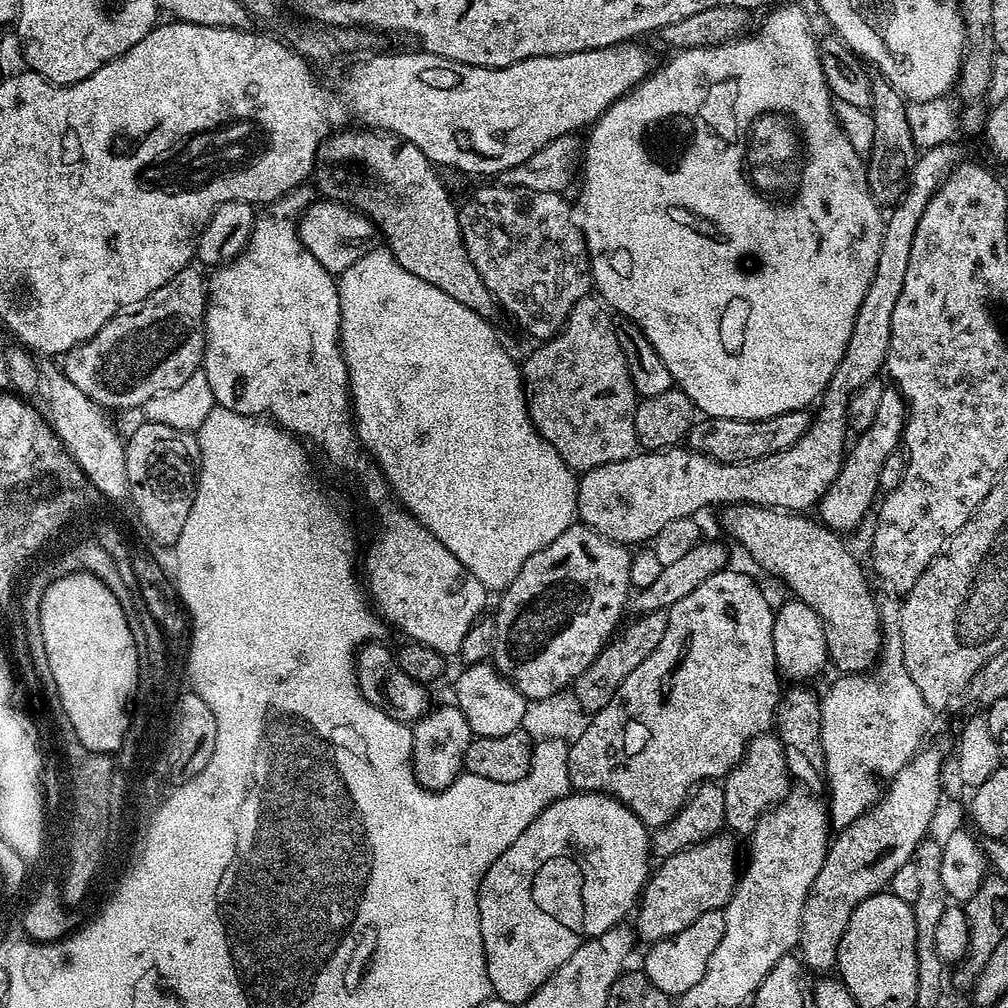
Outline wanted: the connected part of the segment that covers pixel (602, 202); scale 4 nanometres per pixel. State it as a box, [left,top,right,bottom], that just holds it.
[578,4,886,420]

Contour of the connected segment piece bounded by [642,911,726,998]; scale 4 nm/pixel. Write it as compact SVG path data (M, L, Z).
M723 911L707 912L698 918L686 930L674 934L665 940L655 941L652 948L644 956L642 970L665 994L673 998L683 996L686 990L698 986L702 982L702 974L706 974L706 966L710 962L710 954L718 950L718 942L722 942L722 934L726 930Z

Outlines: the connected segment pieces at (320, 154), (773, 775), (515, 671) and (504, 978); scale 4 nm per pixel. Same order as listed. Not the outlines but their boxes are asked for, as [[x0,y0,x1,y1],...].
[[314,130,502,323],[723,733,791,835],[490,522,632,702],[478,791,650,1006]]

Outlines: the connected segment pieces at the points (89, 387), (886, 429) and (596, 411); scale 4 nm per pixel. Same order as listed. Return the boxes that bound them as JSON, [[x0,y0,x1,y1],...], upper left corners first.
[[62,266,206,410],[819,387,905,530],[522,295,638,474]]

